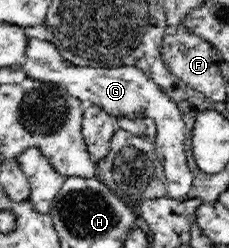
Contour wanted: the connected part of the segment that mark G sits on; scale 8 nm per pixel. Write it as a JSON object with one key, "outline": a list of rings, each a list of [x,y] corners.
{"outline":[[[29,37],[26,41],[26,54],[22,63],[23,72],[34,81],[45,85],[58,86],[84,106],[95,105],[109,116],[151,118],[155,121],[155,144],[162,156],[164,175],[167,181],[166,198],[177,200],[191,190],[194,174],[186,157],[184,142],[186,124],[183,122],[178,104],[149,75],[135,66],[120,66],[115,69],[102,69],[93,66],[75,66],[63,58],[57,47],[45,40]]]}

